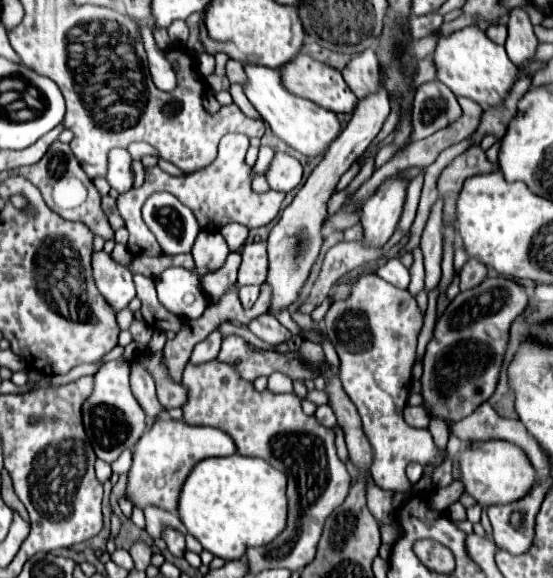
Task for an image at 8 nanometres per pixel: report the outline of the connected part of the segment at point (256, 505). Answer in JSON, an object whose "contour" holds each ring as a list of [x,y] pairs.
{"contour":[[[232,454],[228,458],[206,458],[198,462],[192,472],[186,476],[180,496],[178,496],[178,516],[204,550],[212,552],[224,560],[238,560],[246,554],[248,548],[258,548],[272,542],[280,530],[284,530],[286,520],[286,476],[276,472],[270,464],[264,464],[260,458],[248,458]]]}

